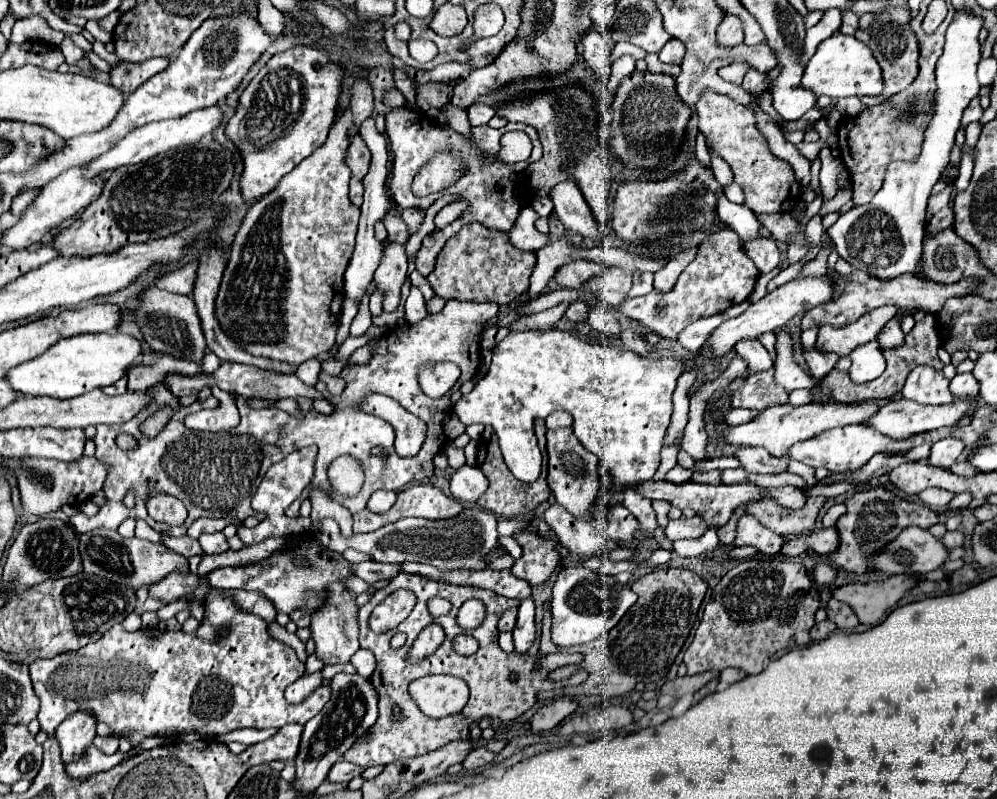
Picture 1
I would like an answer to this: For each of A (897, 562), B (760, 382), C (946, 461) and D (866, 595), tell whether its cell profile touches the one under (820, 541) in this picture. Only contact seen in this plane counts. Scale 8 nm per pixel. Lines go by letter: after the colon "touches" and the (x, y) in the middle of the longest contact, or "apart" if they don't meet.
A: apart
B: apart
C: apart
D: apart

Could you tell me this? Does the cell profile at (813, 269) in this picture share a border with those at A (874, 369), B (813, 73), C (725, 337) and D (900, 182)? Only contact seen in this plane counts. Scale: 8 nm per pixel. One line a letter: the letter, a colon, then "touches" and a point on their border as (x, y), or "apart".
A: apart
B: apart
C: touches (811, 277)
D: touches (831, 240)

